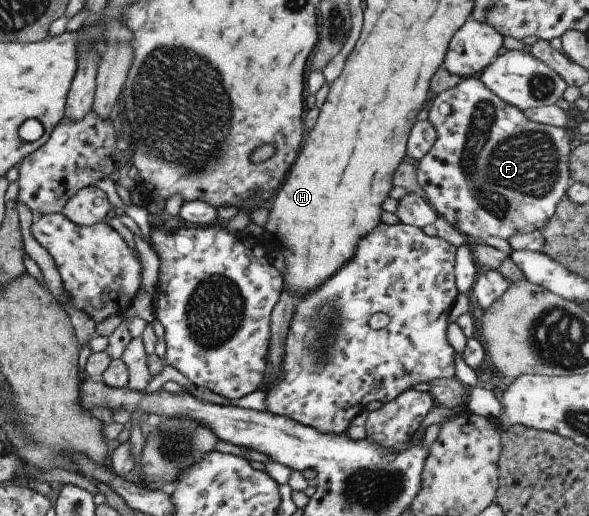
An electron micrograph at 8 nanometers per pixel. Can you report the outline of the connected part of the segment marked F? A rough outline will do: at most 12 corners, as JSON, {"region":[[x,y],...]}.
{"region":[[477,77],[436,94],[416,180],[468,240],[544,227],[570,129]]}

